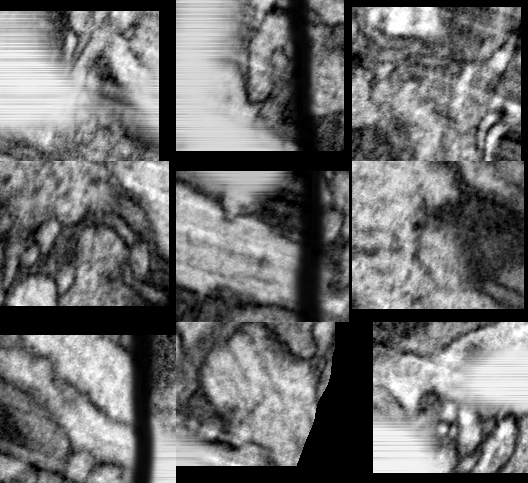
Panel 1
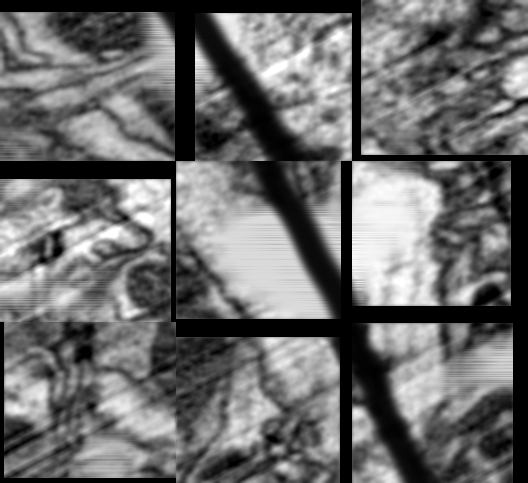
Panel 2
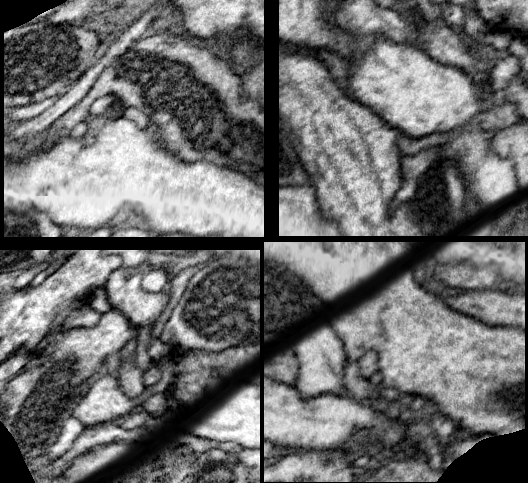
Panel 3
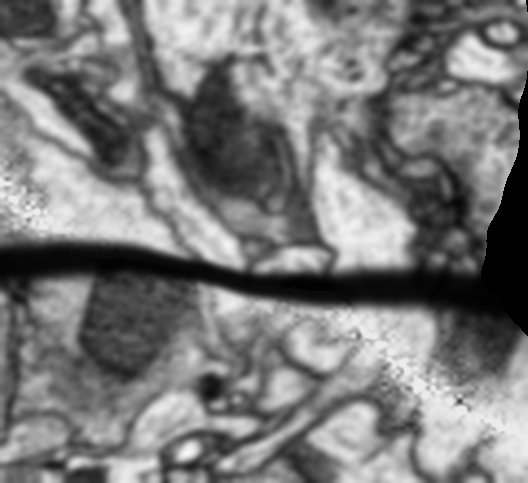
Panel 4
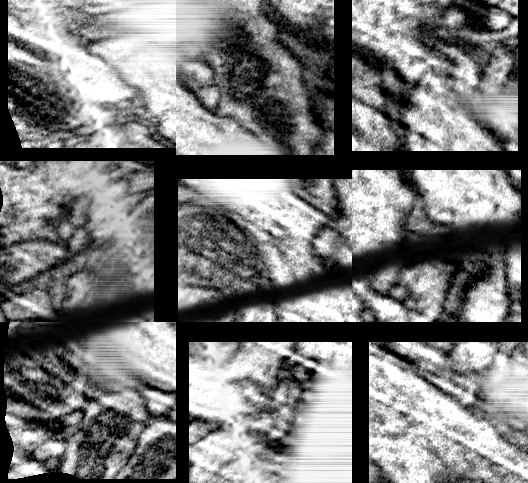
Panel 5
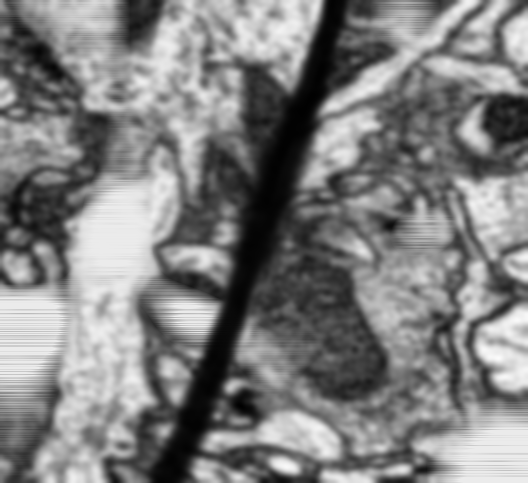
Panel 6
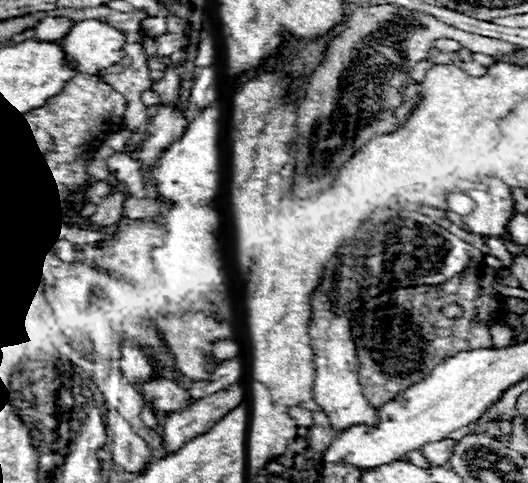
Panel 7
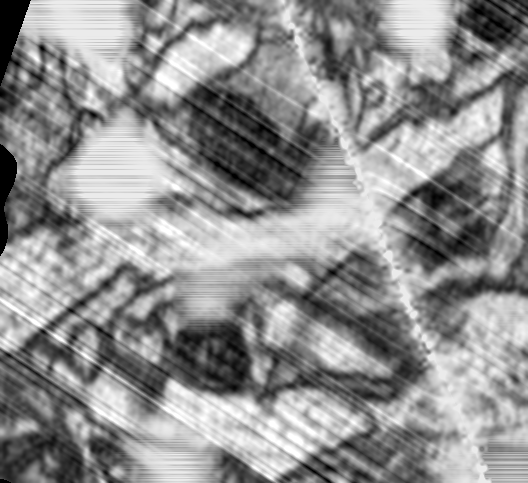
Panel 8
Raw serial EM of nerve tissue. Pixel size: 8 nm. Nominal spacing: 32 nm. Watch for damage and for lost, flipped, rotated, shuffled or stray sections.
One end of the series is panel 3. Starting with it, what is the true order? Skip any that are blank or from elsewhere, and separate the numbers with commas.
3, 7, 5, 8, 2, 1, 4, 6

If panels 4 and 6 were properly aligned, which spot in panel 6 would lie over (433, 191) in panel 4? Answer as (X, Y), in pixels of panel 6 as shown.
(42, 196)

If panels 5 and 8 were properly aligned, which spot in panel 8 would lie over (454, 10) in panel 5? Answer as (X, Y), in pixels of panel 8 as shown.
(419, 470)

